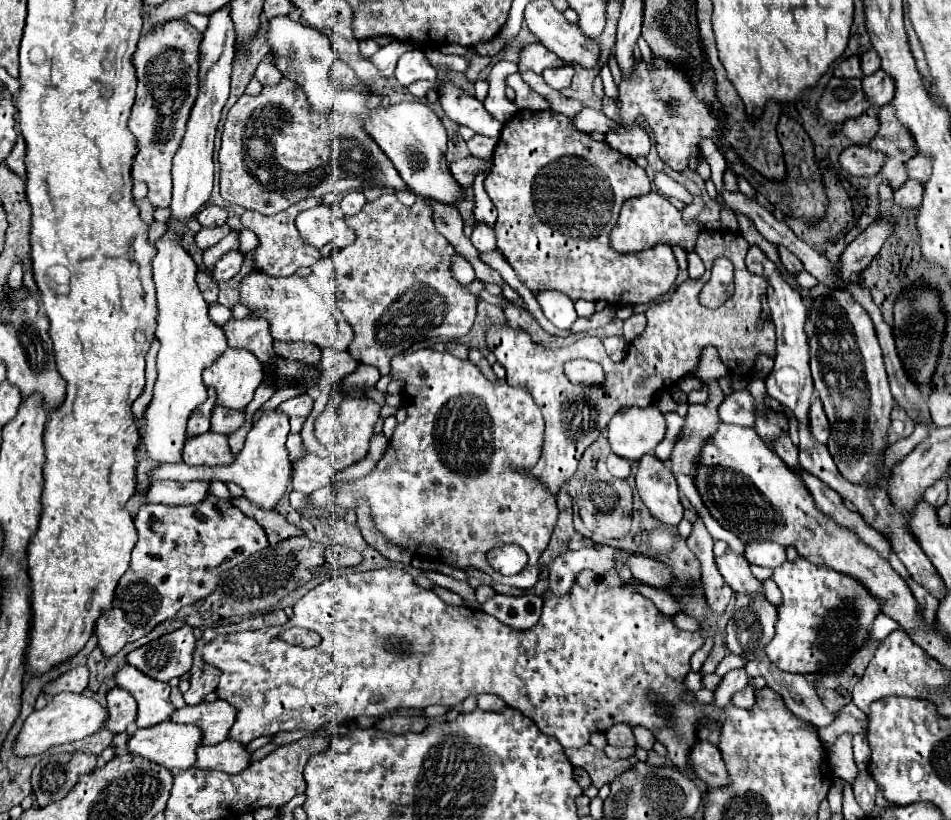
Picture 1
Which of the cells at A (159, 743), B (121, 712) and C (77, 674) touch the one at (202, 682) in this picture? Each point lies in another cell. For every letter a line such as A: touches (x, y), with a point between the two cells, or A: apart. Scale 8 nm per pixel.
A: apart
B: apart
C: apart

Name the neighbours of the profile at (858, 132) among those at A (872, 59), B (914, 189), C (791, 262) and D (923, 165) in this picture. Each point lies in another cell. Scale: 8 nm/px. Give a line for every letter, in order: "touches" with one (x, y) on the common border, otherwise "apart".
A: apart
B: apart
C: apart
D: apart

